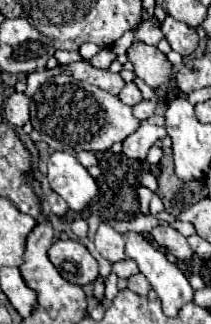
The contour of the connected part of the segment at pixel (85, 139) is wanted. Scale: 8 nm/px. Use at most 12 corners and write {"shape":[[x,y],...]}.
{"shape":[[71,75],[33,95],[55,151],[107,151],[139,127],[129,105]]}

